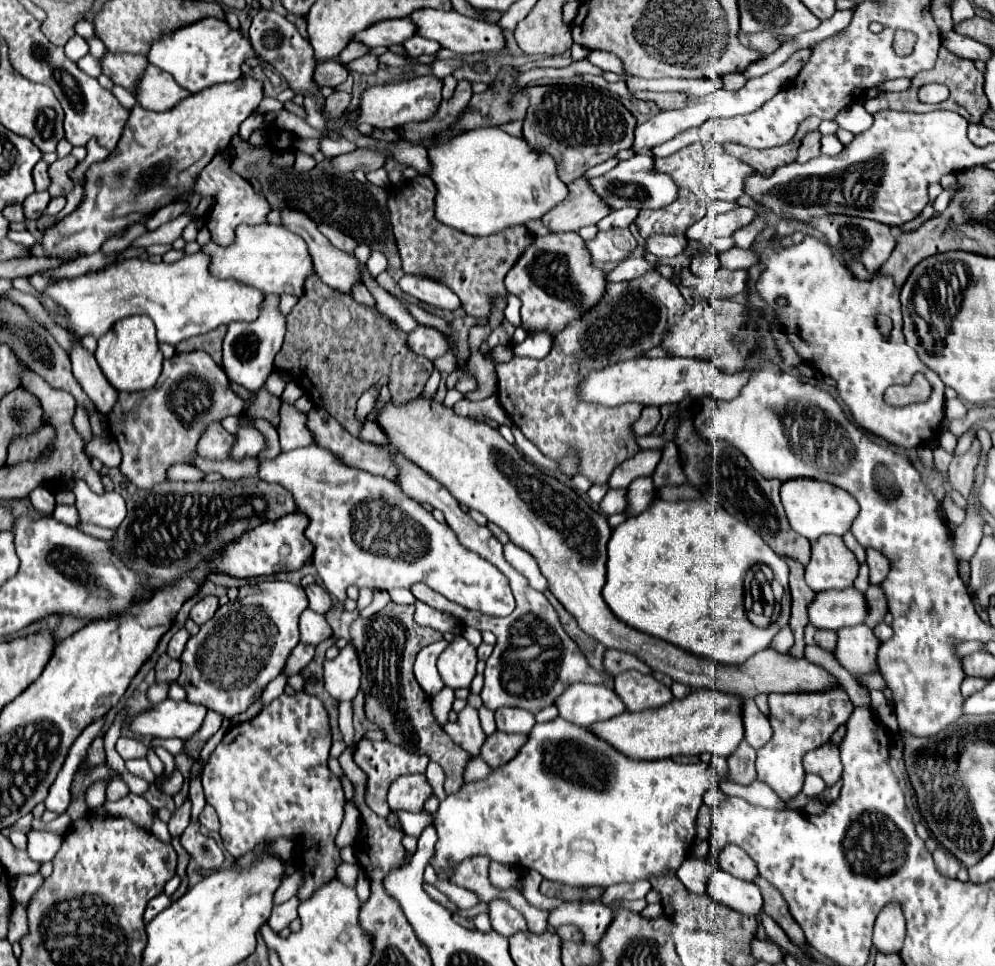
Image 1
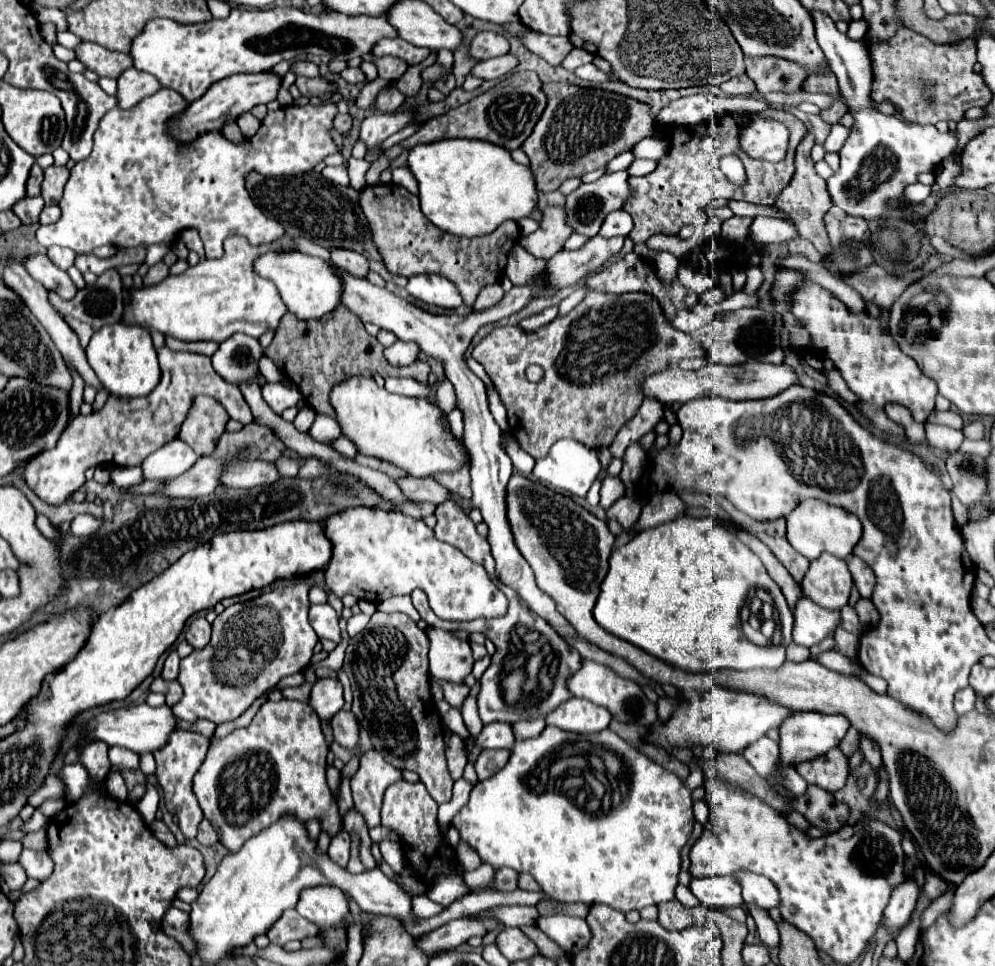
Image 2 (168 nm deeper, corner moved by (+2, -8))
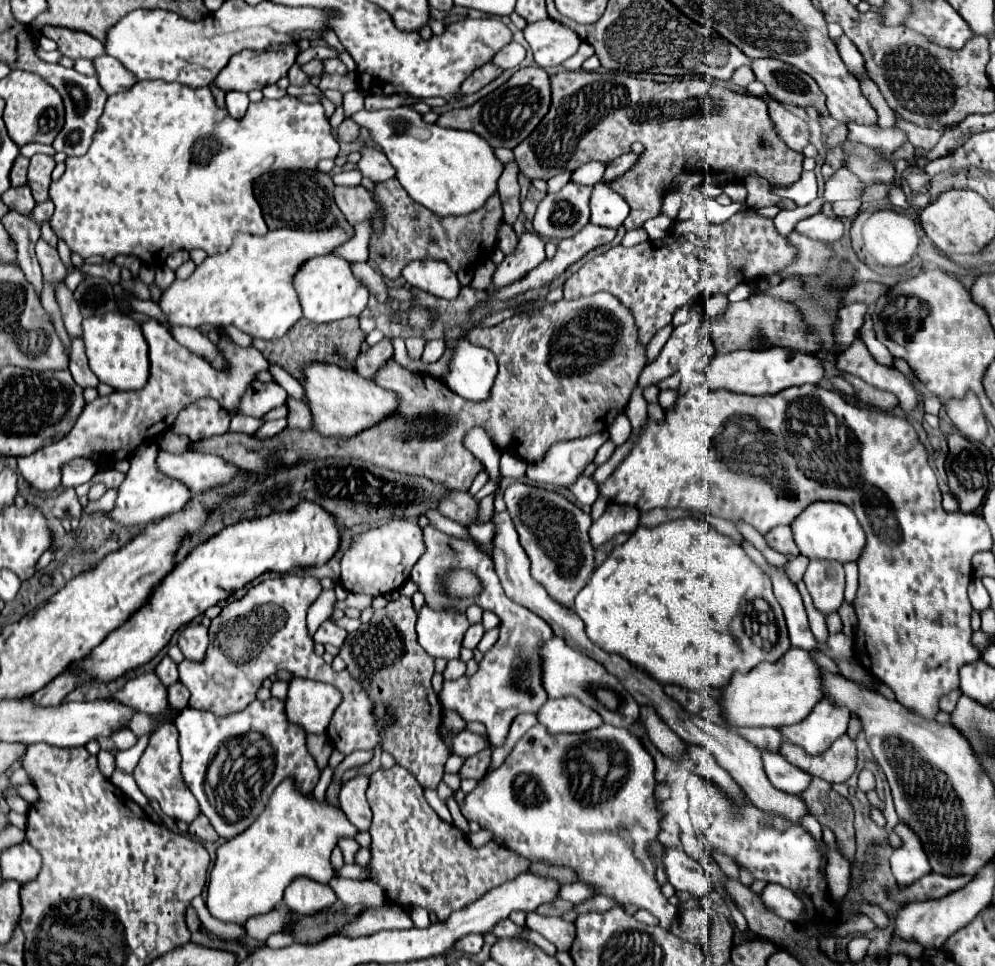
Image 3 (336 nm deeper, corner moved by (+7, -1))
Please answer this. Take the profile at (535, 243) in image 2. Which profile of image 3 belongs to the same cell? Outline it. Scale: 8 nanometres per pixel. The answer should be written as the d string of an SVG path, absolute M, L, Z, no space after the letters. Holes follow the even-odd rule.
M524 230L518 236L518 248L512 256L506 256L504 262L494 272L494 288L512 284L526 276L532 268L536 268L540 262L544 262L544 238L536 232Z

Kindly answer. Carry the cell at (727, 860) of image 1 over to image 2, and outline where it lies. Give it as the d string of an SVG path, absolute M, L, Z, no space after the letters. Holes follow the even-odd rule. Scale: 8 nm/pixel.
M739 871L735 877L741 883L745 903L757 903L763 909L779 909L781 907L779 893L767 877L755 875L749 871Z

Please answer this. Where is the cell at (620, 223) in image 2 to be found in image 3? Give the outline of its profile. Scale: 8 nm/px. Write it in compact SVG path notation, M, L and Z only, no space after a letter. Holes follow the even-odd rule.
M600 182L594 186L594 194L590 198L590 212L592 212L590 216L592 224L618 228L626 220L630 208L620 194L616 194L614 190L610 190Z

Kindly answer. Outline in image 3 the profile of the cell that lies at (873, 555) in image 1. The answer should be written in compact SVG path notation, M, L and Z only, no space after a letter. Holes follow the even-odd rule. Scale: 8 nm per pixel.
M846 562L844 568L846 568L846 600L852 602L858 590L858 566L856 562Z

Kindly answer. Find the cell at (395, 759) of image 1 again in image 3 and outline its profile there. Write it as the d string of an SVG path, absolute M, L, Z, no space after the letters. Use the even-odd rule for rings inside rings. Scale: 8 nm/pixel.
M358 774L344 782L342 792L340 792L340 802L346 818L358 828L358 830L368 830L370 820L372 820L372 810L366 800L366 790L370 784L370 776Z

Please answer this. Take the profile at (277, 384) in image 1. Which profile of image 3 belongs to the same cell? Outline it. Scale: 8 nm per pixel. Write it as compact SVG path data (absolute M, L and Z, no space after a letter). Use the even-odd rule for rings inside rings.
M254 380L240 400L240 414L262 418L272 408L286 404L286 400L288 400L288 394L278 382Z

